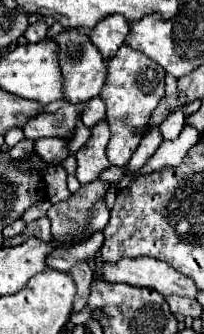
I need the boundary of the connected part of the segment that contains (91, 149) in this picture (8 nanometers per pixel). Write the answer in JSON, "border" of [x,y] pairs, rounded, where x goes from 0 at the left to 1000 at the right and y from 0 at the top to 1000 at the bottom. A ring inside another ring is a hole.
{"border":[[[485,365],[456,377],[456,407],[436,425],[368,461],[377,473],[377,539],[397,551],[436,551],[485,533],[505,509],[534,503],[534,479],[515,467],[515,443],[534,425],[534,377],[525,365]]]}

